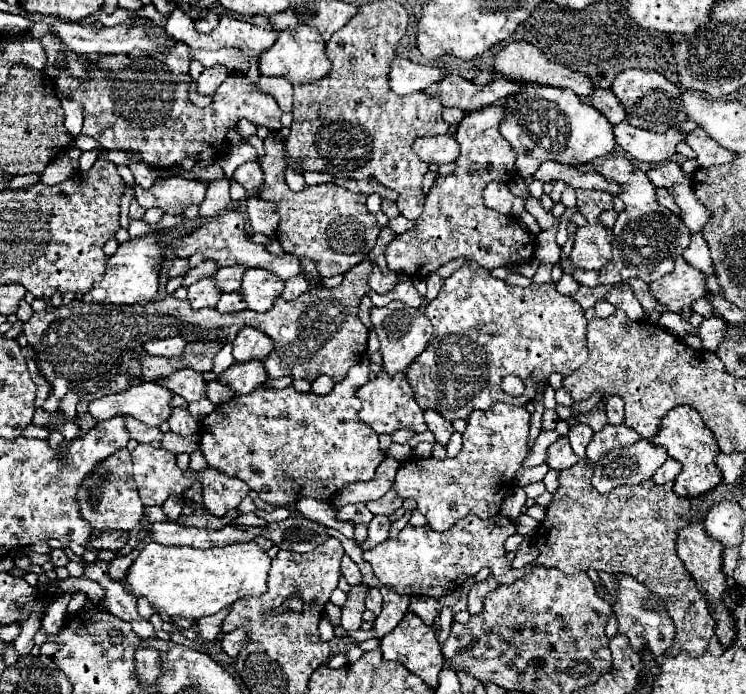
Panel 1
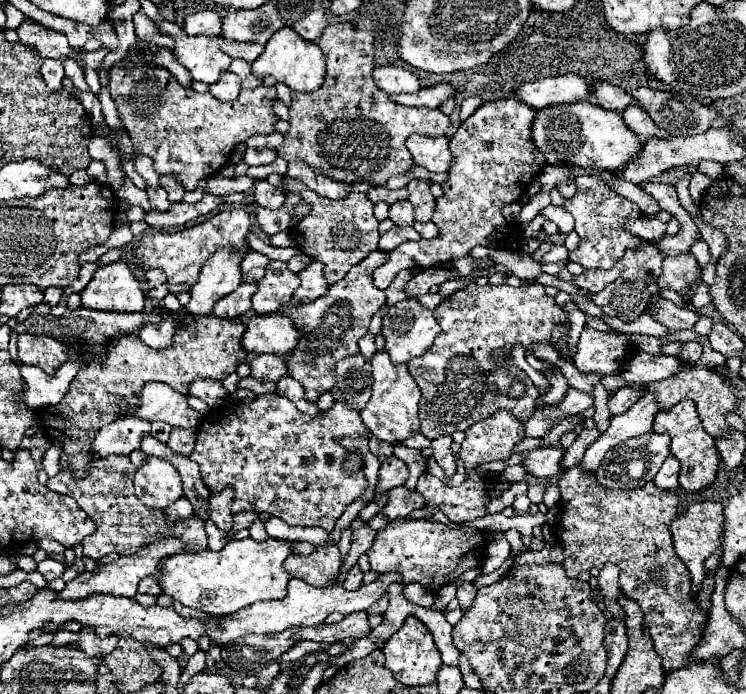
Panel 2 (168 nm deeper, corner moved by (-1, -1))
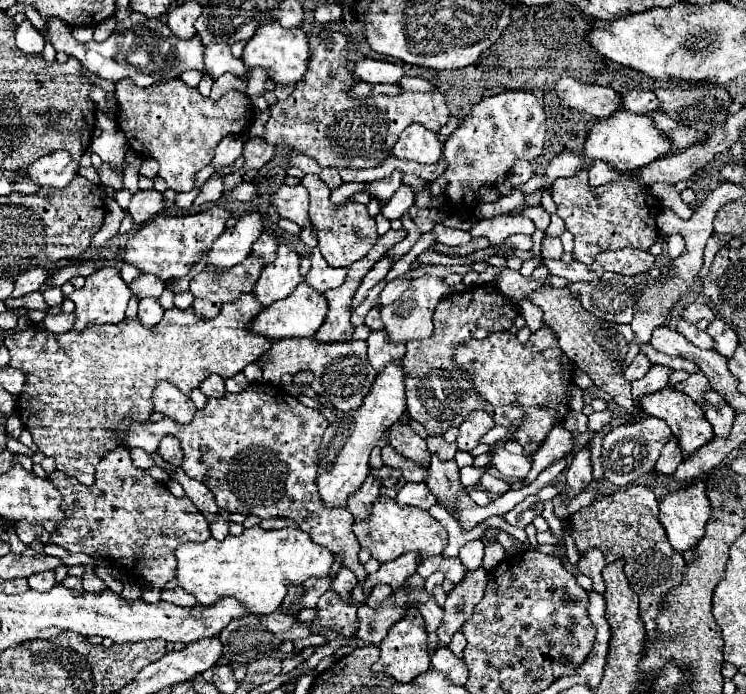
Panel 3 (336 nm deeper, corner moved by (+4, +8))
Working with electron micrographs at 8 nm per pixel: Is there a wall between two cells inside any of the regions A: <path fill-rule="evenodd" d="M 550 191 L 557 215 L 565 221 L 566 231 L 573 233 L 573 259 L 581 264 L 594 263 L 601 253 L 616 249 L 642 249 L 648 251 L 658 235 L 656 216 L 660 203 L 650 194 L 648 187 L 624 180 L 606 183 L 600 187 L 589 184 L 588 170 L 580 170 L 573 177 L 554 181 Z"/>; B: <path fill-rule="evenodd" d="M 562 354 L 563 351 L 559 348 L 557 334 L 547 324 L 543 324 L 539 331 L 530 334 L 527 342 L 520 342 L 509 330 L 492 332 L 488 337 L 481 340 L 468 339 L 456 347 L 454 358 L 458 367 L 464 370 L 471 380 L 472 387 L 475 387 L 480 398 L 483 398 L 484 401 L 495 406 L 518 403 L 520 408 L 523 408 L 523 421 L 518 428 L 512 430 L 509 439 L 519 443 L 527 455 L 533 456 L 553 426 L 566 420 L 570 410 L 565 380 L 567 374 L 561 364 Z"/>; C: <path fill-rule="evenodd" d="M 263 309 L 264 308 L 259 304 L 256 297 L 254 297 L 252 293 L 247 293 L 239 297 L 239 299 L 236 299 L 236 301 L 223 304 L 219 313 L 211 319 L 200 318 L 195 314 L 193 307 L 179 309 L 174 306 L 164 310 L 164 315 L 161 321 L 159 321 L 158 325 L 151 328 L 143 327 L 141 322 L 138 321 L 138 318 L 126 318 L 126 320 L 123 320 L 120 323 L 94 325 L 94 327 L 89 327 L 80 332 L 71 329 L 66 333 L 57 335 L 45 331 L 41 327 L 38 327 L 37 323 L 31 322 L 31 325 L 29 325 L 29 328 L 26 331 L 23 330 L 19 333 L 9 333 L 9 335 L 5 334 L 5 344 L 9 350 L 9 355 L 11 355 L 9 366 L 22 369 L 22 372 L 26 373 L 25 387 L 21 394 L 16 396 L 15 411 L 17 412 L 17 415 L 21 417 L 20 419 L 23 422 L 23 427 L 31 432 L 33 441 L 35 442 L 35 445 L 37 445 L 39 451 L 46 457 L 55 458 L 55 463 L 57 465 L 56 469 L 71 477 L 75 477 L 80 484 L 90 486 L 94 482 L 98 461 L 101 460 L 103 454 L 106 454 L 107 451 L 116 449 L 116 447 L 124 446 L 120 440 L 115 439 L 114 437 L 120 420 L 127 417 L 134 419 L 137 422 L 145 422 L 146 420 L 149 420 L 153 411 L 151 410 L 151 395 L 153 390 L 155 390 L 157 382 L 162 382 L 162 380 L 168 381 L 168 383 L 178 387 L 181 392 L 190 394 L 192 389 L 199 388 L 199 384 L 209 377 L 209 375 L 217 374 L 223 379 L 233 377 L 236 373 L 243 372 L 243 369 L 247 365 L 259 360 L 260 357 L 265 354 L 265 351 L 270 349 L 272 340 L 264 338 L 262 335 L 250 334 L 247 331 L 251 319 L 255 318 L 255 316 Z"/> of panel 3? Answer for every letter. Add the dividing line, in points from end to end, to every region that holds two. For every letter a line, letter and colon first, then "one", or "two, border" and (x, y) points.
A: one
B: one
C: one

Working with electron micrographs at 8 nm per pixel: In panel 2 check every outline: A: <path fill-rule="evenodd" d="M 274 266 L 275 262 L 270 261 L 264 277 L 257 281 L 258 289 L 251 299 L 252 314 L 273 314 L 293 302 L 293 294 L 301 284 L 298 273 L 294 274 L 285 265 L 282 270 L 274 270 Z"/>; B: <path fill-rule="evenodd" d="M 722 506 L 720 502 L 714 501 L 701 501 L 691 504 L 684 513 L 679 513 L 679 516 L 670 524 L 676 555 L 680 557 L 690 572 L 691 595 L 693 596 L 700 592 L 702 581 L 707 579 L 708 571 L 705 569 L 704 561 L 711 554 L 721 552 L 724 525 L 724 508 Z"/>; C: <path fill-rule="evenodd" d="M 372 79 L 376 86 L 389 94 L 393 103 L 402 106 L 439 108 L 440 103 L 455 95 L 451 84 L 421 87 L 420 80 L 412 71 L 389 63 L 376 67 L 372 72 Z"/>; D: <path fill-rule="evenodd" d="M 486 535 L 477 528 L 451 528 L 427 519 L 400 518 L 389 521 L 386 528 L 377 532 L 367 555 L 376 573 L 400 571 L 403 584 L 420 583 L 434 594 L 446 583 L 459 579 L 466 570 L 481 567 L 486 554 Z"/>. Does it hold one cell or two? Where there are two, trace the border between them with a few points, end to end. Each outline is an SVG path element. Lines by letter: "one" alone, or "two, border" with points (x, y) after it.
A: one
B: one
C: two, border (421, 89), (409, 93), (403, 92), (389, 95)
D: one

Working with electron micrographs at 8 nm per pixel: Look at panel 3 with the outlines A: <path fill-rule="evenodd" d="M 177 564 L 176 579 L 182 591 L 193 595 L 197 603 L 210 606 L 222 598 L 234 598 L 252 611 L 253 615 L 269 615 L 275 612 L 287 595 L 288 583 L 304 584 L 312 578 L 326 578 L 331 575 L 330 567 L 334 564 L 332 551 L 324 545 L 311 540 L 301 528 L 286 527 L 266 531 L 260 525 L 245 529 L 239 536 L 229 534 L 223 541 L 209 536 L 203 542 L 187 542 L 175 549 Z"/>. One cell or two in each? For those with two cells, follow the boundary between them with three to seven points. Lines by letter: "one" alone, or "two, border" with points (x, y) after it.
A: one

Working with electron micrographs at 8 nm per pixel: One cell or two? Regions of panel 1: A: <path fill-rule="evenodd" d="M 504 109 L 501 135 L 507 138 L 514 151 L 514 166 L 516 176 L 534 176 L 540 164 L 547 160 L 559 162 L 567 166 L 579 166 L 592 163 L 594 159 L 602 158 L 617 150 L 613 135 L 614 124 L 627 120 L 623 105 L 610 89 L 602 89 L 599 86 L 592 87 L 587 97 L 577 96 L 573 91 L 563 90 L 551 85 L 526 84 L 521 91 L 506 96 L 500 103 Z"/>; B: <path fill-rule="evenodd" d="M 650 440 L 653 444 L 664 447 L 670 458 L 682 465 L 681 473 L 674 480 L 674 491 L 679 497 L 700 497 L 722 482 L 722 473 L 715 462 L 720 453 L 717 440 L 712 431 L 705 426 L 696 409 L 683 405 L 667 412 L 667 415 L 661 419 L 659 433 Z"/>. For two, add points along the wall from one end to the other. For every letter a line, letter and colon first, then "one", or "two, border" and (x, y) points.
A: two, border (581, 97), (583, 101), (598, 110), (612, 126)
B: one

